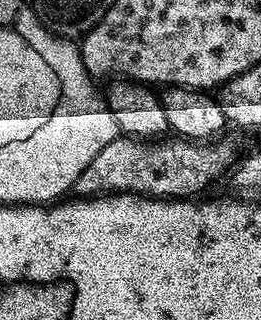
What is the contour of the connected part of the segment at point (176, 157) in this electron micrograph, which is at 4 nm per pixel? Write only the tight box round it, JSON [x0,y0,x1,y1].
[74,136,236,200]

